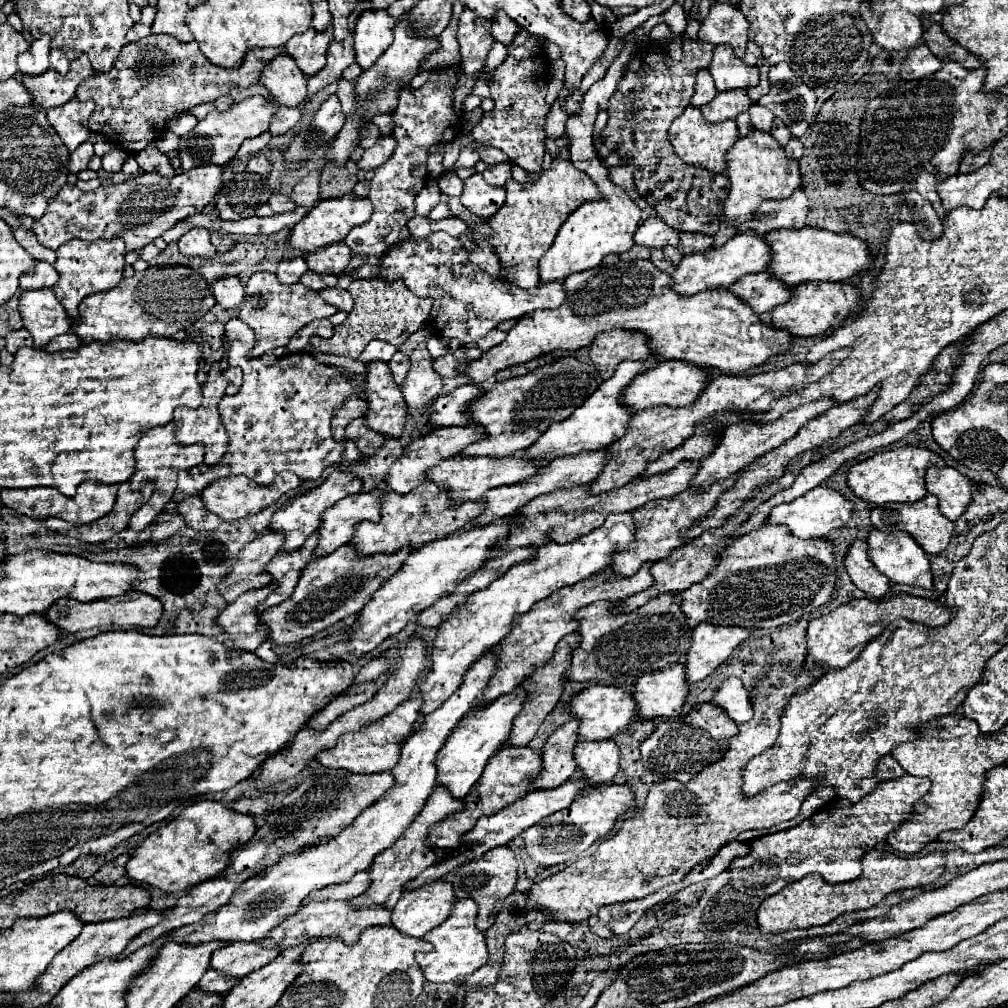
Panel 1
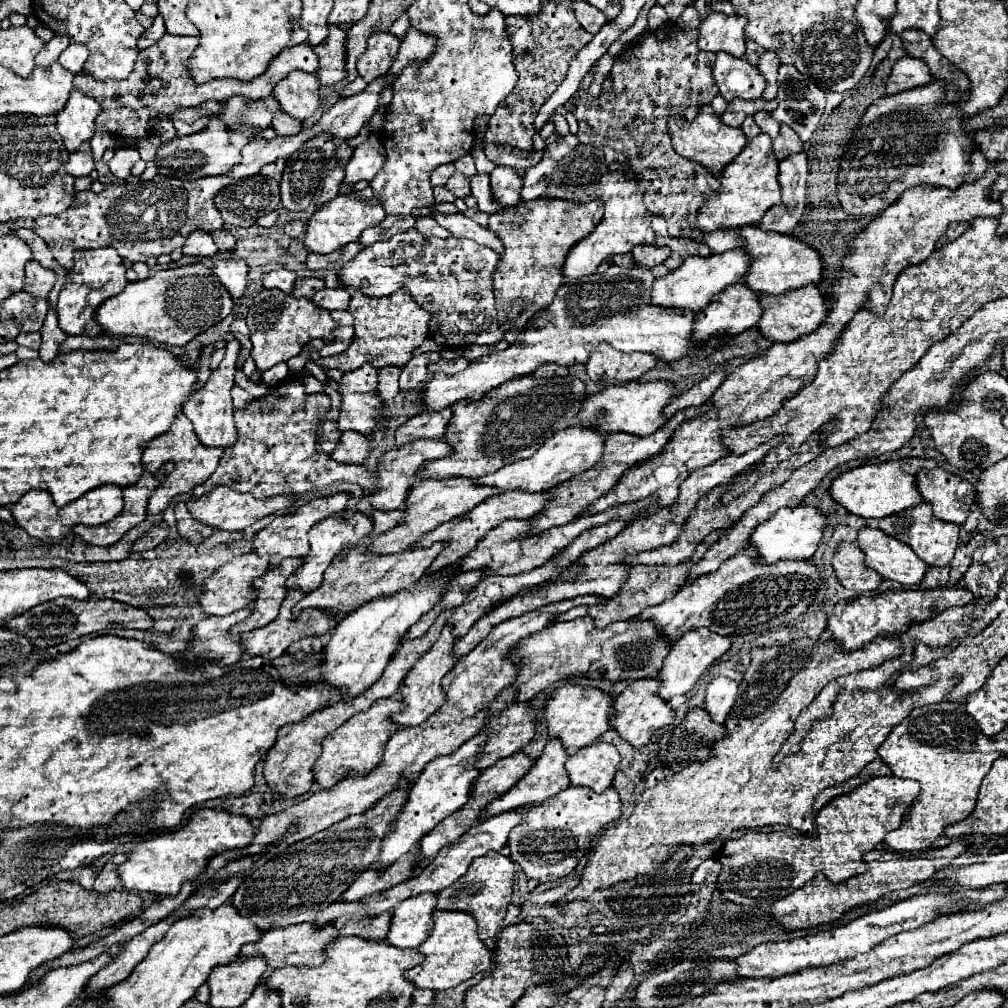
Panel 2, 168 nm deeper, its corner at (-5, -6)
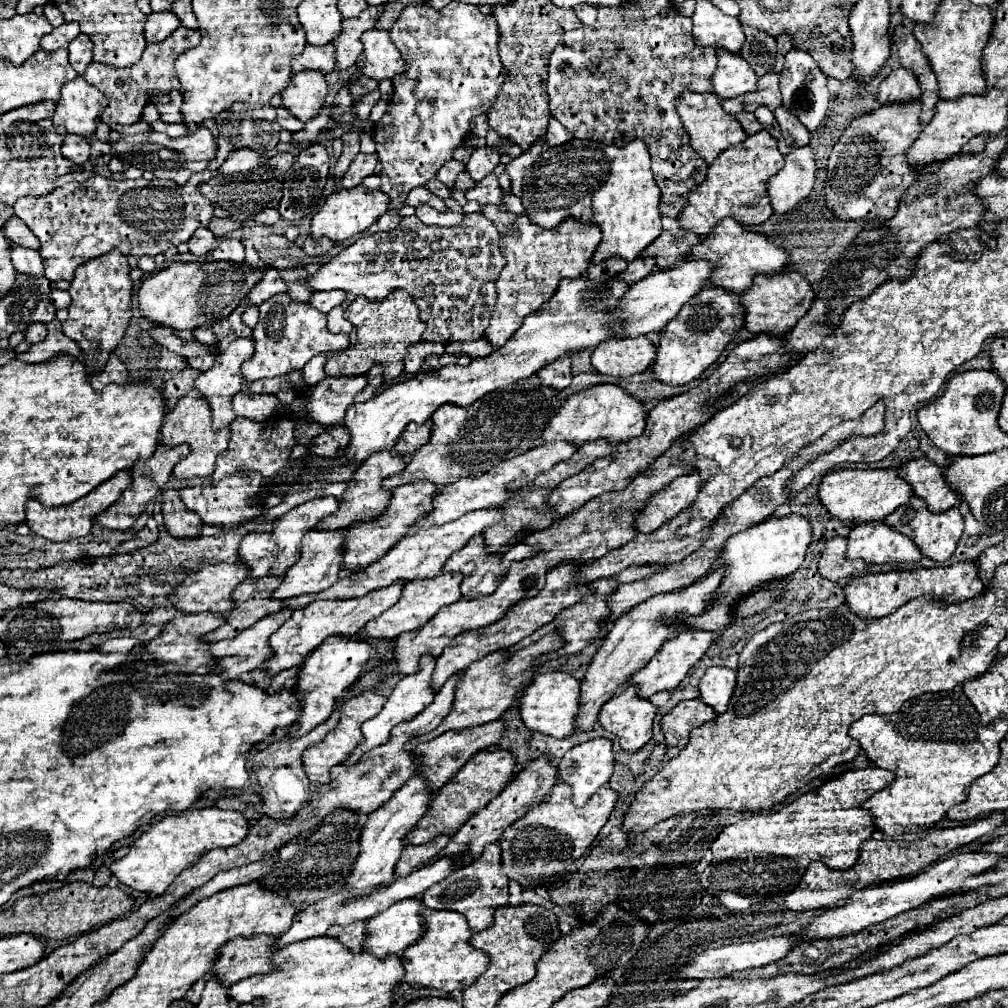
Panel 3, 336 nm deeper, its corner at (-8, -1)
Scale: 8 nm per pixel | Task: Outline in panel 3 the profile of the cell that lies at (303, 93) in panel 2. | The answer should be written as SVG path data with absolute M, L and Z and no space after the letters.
M300 71L282 91L282 105L300 121L314 119L326 97L326 81L322 71Z

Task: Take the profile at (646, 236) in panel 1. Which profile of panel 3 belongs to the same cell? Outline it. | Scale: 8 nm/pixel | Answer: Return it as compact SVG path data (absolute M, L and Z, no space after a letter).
M636 257L634 261L628 263L628 269L620 275L620 279L632 285L632 283L644 279L646 275L650 275L652 269L654 269L654 263L656 263L656 261L654 261L652 257Z

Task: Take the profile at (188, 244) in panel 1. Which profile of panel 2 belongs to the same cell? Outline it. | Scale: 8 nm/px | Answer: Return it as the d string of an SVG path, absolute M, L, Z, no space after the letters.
M203 230L193 232L183 246L183 254L187 254L187 256L215 256L217 252L219 252L219 248L215 246L211 234L203 232Z

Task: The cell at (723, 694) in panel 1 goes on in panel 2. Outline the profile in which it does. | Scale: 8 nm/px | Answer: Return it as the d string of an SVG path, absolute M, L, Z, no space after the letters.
M715 678L707 686L705 694L705 710L711 714L713 722L725 724L735 700L737 700L739 684L729 678Z

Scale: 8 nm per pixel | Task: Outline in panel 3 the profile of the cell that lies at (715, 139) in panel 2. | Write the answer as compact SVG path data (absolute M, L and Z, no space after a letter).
M684 91L678 101L676 101L676 109L678 115L684 123L684 129L690 135L690 143L696 149L698 155L702 155L704 161L712 163L722 151L726 151L732 145L742 143L748 135L744 133L744 129L740 127L738 121L734 121L732 115L728 115L722 105L720 99L716 99L714 93L696 93L696 91Z

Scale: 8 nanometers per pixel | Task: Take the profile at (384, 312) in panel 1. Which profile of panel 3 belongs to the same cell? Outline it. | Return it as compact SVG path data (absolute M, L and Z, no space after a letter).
M394 291L388 295L388 299L380 303L368 303L364 297L358 297L348 309L346 317L354 321L354 327L358 331L358 343L342 351L340 357L330 357L326 363L326 375L328 377L358 377L364 375L370 367L380 365L384 379L392 381L402 375L402 359L412 343L418 343L424 333L424 323L418 317L418 307L414 305L412 297L406 291Z

